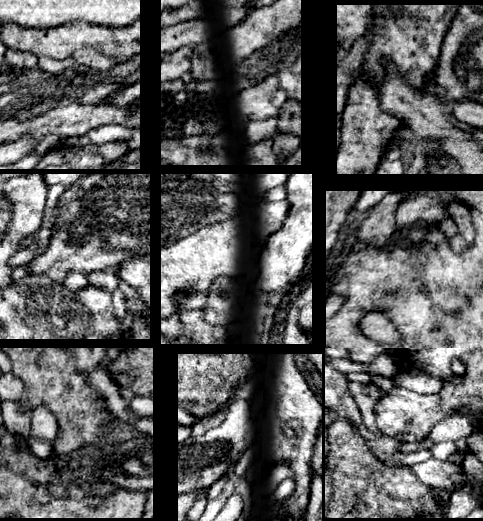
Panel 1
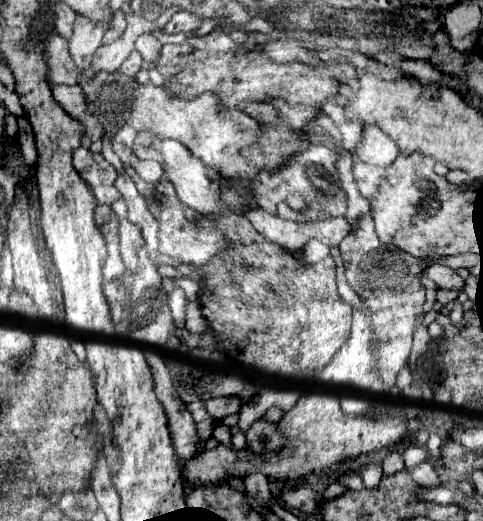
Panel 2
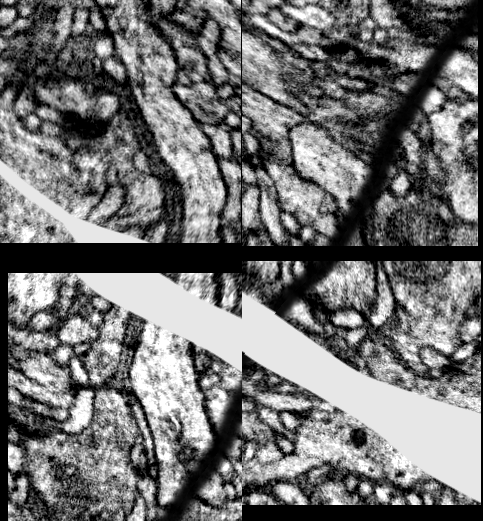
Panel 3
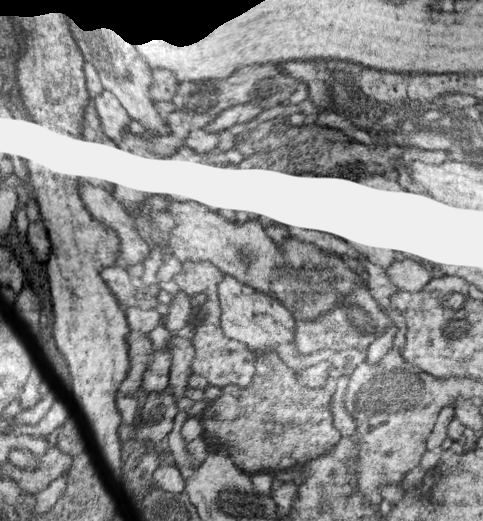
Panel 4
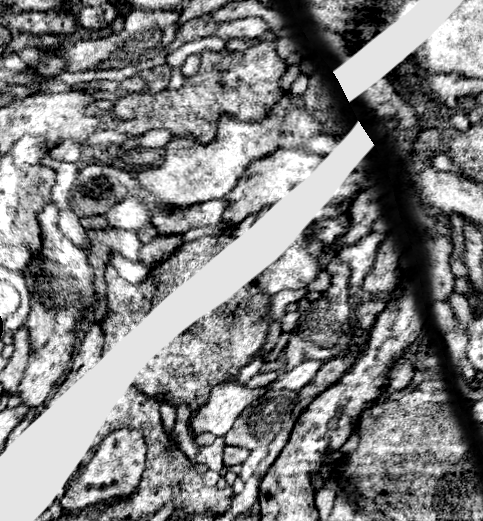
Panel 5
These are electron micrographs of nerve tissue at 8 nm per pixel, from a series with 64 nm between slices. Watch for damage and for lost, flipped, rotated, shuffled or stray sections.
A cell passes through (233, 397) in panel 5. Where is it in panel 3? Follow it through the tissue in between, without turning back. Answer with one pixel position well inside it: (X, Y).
(288, 389)

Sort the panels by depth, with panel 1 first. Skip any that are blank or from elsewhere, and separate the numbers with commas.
1, 3, 4, 2, 5

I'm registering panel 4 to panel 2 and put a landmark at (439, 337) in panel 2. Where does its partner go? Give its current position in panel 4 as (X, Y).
(444, 470)

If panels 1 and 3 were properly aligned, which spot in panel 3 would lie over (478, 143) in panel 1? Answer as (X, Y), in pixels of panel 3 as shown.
(26, 14)

